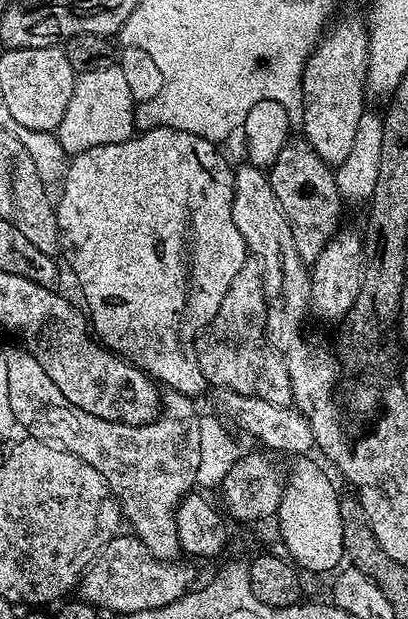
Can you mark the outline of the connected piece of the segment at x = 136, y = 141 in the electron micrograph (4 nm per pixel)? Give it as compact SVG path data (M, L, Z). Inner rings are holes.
M151 128L134 134L128 140L115 142L107 146L95 146L68 161L69 169L65 172L65 185L61 188L61 197L56 197L57 225L61 231L60 251L65 252L69 264L73 267L73 276L85 295L84 307L91 321L91 327L100 330L105 340L113 347L126 352L137 361L141 371L152 378L158 385L166 389L182 392L194 398L207 388L205 376L199 370L197 355L193 353L193 342L197 333L206 328L219 314L219 306L223 302L223 294L227 294L227 286L231 286L231 278L239 274L239 266L243 266L247 249L243 242L243 234L235 230L233 221L233 174L234 169L217 153L218 145L212 140L204 140L195 134L187 134L183 130L170 128Z

